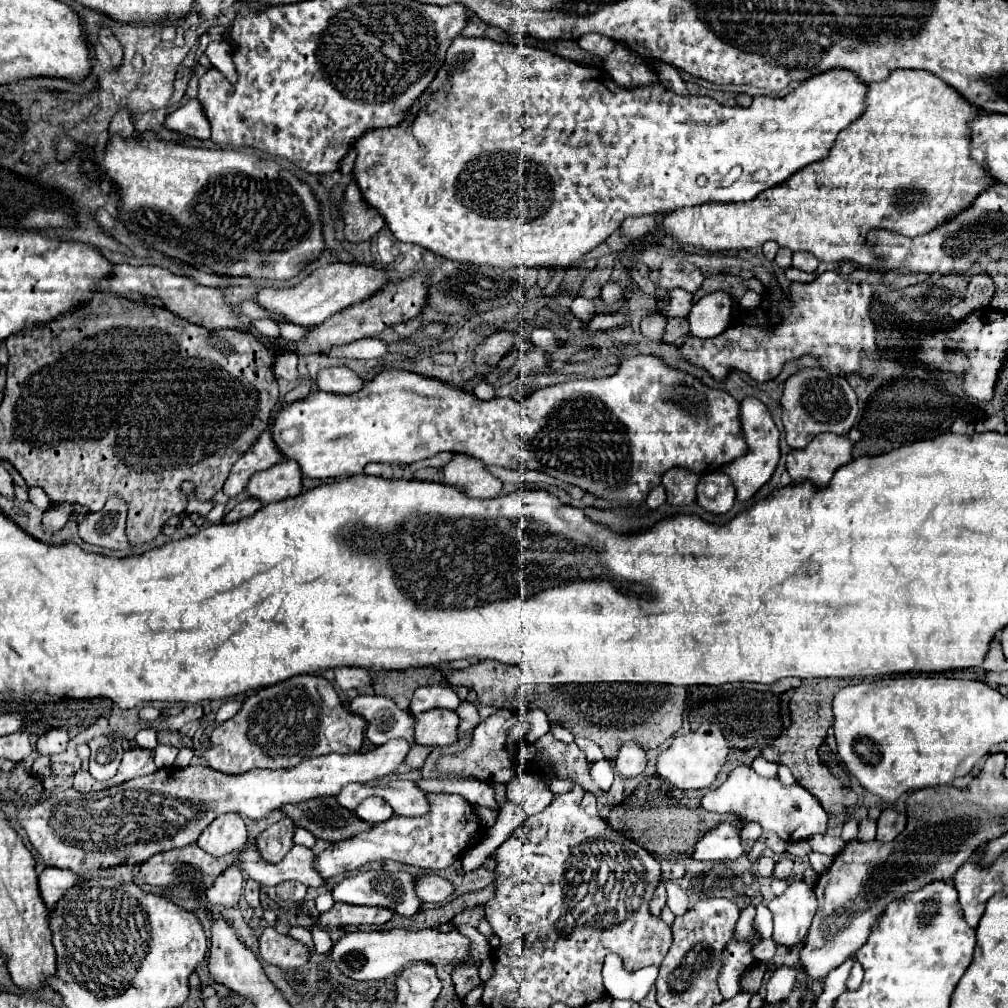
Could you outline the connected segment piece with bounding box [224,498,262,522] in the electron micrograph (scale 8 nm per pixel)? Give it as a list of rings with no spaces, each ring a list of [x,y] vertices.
[[[246,498],[242,502],[238,502],[226,516],[224,516],[224,522],[236,522],[236,520],[242,520],[246,516],[252,516],[258,508],[262,508],[262,502],[258,502],[256,498]]]

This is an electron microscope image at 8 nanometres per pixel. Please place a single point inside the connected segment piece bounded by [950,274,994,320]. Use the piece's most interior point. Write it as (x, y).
(980, 290)

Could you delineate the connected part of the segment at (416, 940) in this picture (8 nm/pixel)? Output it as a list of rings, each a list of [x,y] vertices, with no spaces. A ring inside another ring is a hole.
[[[428,928],[420,932],[410,930],[388,930],[388,932],[352,932],[340,938],[332,950],[332,960],[352,980],[380,980],[390,974],[398,974],[408,964],[430,962],[430,964],[464,964],[470,962],[470,940],[462,936],[456,928],[450,932],[440,932],[438,928]]]

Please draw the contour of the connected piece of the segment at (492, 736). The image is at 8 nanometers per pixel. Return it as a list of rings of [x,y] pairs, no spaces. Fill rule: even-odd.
[[[498,710],[492,716],[488,716],[484,722],[480,722],[480,726],[474,730],[474,740],[472,746],[466,748],[464,752],[456,754],[456,756],[448,756],[444,754],[438,760],[438,768],[442,774],[464,774],[464,776],[478,776],[480,780],[496,780],[500,784],[508,784],[514,776],[514,762],[510,758],[510,754],[504,750],[508,732],[514,724],[518,722],[516,714],[512,710]]]

